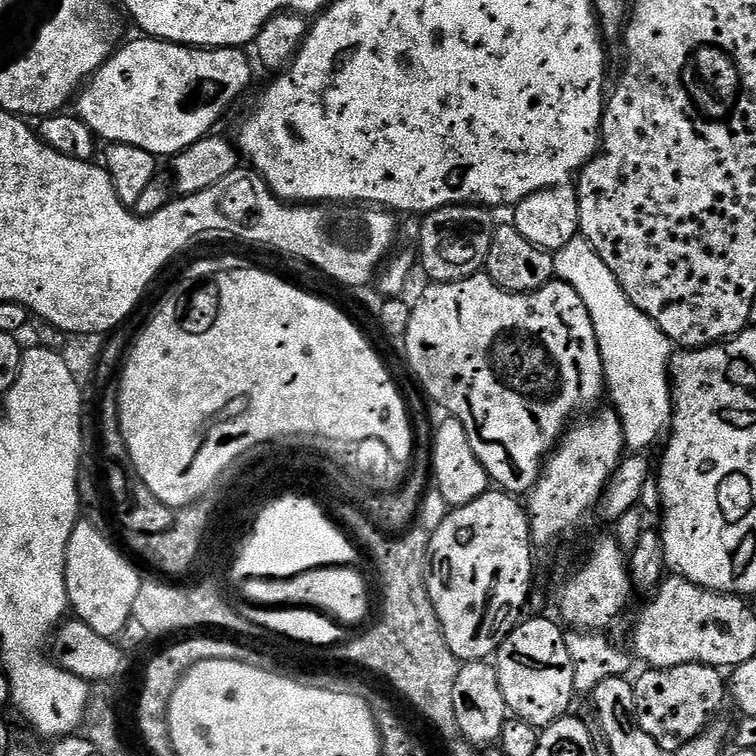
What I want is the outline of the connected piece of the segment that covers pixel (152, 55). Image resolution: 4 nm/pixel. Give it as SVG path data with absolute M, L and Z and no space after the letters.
M139 39L121 43L92 75L75 97L74 112L101 141L139 146L158 158L171 158L215 129L212 127L223 118L224 111L247 90L252 80L253 61L250 56L248 61L244 48L190 48L187 44L171 44L165 40Z

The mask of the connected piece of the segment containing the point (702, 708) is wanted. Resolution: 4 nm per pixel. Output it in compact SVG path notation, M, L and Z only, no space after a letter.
M687 664L673 668L648 668L640 677L635 677L634 706L638 714L638 726L658 742L665 754L675 754L679 748L686 746L695 736L699 736L709 724L713 723L716 711L726 704L726 680L721 669L711 668L705 664Z

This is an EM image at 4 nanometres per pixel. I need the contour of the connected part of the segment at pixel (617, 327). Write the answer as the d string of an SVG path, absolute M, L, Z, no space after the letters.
M577 238L566 242L554 253L556 261L555 279L563 280L565 284L574 286L586 306L590 310L590 318L594 322L594 334L598 338L598 346L604 363L604 379L606 381L606 392L612 396L611 407L615 411L626 414L626 432L629 437L641 436L644 440L656 440L665 435L672 419L672 385L670 383L670 365L674 355L674 345L666 334L654 323L638 306L630 302L630 298L622 290L618 278L598 258L594 246L583 238Z

